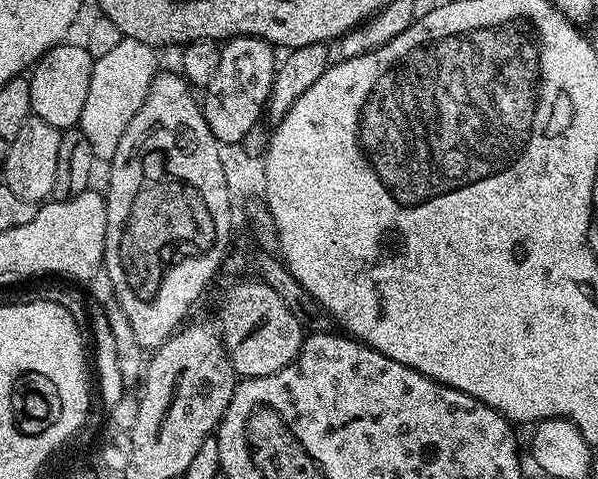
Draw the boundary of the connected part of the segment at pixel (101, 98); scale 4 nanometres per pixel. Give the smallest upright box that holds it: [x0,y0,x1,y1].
[78,37,158,160]

